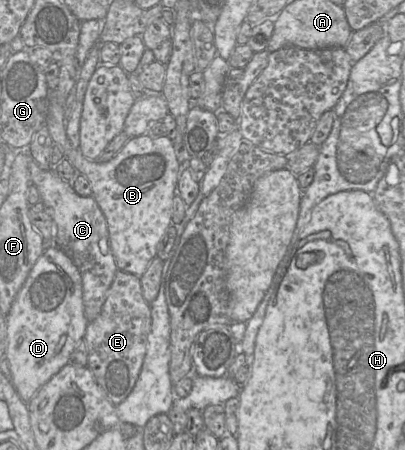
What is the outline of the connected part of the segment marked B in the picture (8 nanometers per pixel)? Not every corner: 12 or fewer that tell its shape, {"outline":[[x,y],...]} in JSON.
{"outline":[[46,126],[104,214],[119,270],[141,277],[172,225],[172,140],[130,138],[109,161]]}

